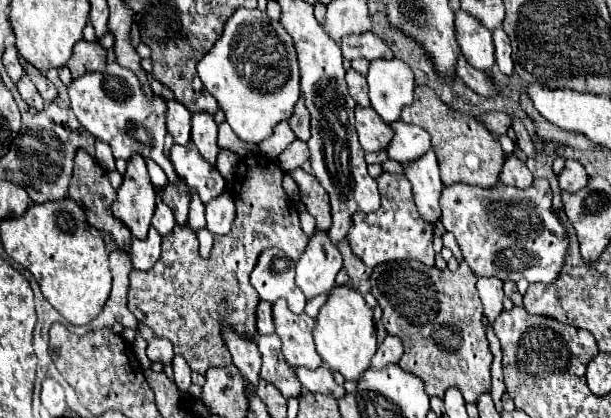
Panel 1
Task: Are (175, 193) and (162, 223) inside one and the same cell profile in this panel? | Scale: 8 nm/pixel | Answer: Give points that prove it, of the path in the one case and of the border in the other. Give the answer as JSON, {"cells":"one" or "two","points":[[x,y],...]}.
{"cells":"two","points":[[157,199],[161,199],[161,202],[164,202],[171,208],[175,215],[176,225]]}

